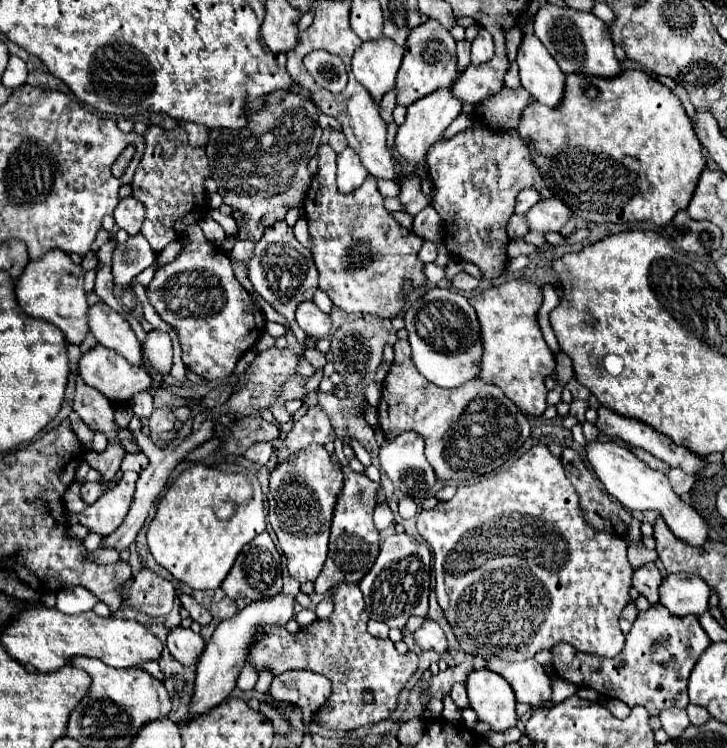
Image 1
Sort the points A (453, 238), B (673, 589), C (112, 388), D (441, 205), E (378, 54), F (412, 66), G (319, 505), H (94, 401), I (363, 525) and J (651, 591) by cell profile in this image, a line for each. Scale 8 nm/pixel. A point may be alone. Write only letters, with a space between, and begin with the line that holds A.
A D
B
C
E
F
G
H
I
J

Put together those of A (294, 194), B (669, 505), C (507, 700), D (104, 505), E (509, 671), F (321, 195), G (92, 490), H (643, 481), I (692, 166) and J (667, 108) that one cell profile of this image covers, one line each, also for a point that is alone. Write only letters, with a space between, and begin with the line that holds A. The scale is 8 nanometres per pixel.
A
B H
C
D
E
F
G
I J

